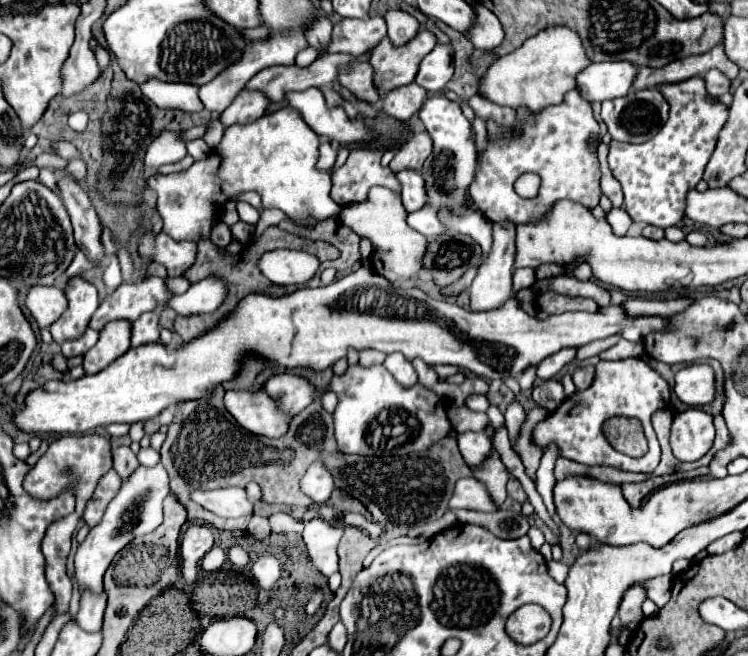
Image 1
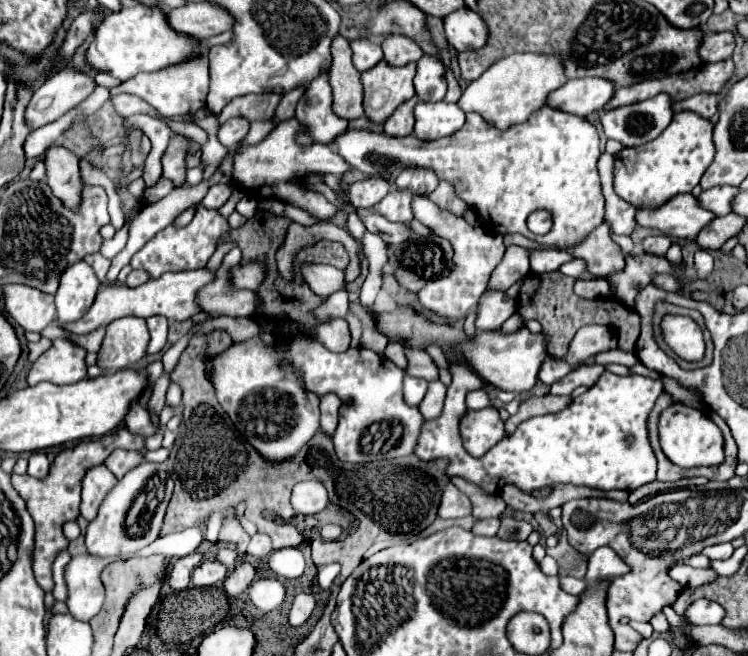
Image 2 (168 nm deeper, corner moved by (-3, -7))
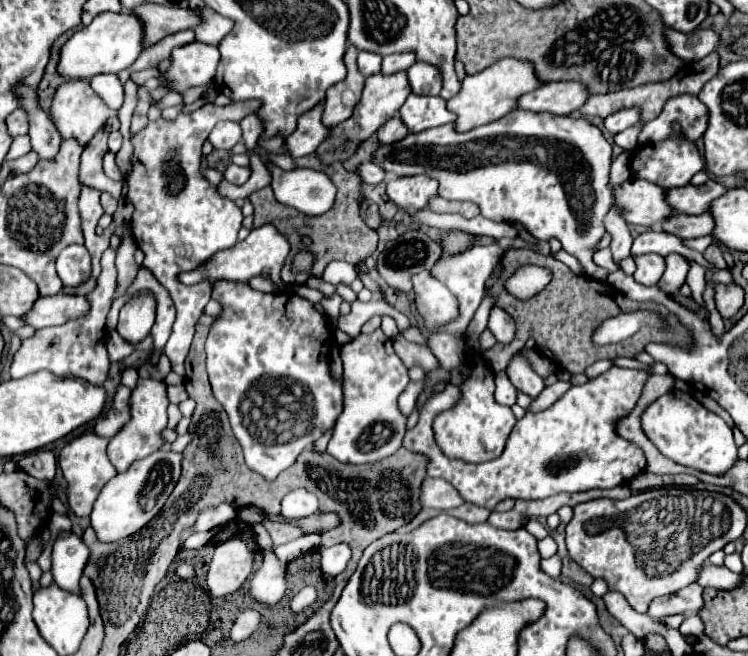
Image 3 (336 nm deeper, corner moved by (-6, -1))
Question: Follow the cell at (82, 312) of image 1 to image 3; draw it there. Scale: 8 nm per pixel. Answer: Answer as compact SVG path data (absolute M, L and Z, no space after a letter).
M70 246L62 250L56 260L56 270L64 286L78 286L90 276L90 254L84 246Z

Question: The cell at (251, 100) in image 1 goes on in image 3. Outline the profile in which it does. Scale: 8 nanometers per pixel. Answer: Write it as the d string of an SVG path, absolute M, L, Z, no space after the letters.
M218 122L210 132L208 140L216 150L230 150L242 138L242 128L238 122Z

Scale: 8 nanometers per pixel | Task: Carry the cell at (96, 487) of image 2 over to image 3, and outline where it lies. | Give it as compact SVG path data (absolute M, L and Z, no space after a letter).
M86 432L78 438L74 438L72 442L68 442L60 456L58 456L58 464L62 468L64 480L66 480L66 500L68 500L68 508L70 512L74 512L78 518L84 518L92 512L92 504L98 498L100 490L104 488L104 484L108 480L112 480L116 476L114 466L110 464L108 456L106 456L106 446L108 440L94 434L94 432Z

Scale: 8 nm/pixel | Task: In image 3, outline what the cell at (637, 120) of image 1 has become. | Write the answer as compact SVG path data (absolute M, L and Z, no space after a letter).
M630 108L630 110L620 110L620 112L612 114L612 116L608 116L604 120L604 126L606 126L606 130L610 134L618 134L618 132L630 128L636 122L640 122L640 114L638 114L636 108Z

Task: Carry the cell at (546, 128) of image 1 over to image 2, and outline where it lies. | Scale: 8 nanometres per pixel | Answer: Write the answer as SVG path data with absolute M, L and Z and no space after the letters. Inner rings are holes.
M541 108L535 112L527 122L523 124L513 124L507 130L499 130L493 124L487 124L487 120L477 114L469 112L465 126L455 132L453 136L441 138L441 140L419 140L417 136L387 136L383 132L369 132L369 130L347 130L339 134L331 146L337 150L351 168L361 170L367 176L387 176L395 178L401 168L409 166L419 166L419 168L433 168L435 174L441 180L449 180L457 186L459 198L463 198L469 206L475 208L479 222L483 228L489 226L489 230L507 234L523 234L531 240L537 240L547 246L571 246L581 242L595 226L603 222L603 212L605 212L605 200L601 192L601 182L597 174L597 158L601 154L599 150L599 134L595 126L583 118L583 116L571 116L569 112L559 112L557 108ZM535 210L549 210L553 212L553 228L545 236L535 236L527 230L527 216Z

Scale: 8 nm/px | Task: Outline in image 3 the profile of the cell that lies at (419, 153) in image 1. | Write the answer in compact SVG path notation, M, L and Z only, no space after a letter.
M428 176L392 178L386 184L386 194L404 212L414 214L428 206L428 200L438 196L438 182Z

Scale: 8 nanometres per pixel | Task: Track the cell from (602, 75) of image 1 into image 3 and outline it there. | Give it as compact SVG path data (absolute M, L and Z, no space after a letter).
M548 82L538 86L530 94L522 94L522 98L518 98L516 108L568 116L576 112L586 102L586 98L588 90L580 82Z

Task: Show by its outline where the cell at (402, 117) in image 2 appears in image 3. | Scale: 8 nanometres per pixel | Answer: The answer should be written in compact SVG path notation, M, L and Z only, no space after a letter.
M390 118L384 126L380 126L380 130L376 132L376 136L378 136L378 142L380 144L390 144L390 142L398 142L398 140L402 140L404 136L408 134L408 130L406 130L406 126L402 124L402 120L400 118Z

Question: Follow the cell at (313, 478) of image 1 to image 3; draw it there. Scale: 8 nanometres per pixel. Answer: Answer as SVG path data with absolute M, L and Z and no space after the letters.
M292 490L290 494L284 496L282 500L282 510L280 516L284 520L298 520L304 516L310 516L318 512L318 498L314 494L310 494L308 490Z

